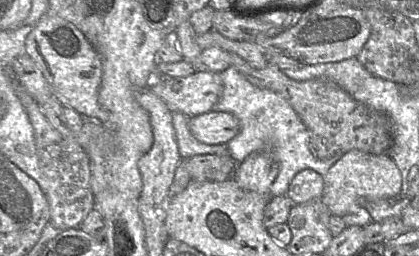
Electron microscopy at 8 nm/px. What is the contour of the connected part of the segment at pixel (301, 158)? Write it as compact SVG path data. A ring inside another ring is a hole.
M234 67L219 72L223 86L215 111L228 112L240 122L238 134L228 142L231 157L241 163L253 152L266 152L277 163L279 171L269 190L273 197L284 195L297 173L313 169L323 177L338 158L321 160L309 147L309 134L292 105L281 95L252 85Z

